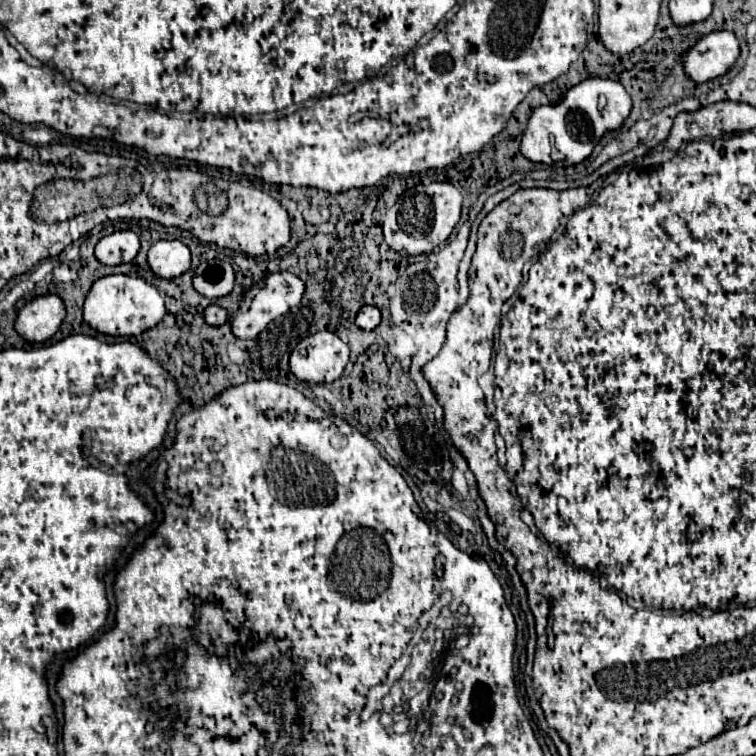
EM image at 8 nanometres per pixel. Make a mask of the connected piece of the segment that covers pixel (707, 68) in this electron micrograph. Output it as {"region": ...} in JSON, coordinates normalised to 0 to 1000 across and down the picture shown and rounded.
{"region":[[[942,41],[899,73],[905,97],[918,110],[934,110],[958,99],[976,78],[979,60],[966,41]]]}

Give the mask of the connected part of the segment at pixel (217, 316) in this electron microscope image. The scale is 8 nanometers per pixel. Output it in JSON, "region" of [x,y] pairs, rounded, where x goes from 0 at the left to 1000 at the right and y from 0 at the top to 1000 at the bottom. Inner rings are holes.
{"region":[[[275,403],[270,409],[270,422],[272,422],[275,430],[288,433],[288,430],[296,430],[302,425],[302,417],[299,417],[296,406],[291,406],[291,403]]]}

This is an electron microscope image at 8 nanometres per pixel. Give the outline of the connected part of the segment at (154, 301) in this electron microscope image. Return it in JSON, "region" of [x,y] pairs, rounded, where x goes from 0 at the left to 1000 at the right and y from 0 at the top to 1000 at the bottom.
{"region":[[[140,364],[124,372],[111,398],[111,425],[140,443],[185,443],[217,419],[217,398],[206,380],[177,364]]]}

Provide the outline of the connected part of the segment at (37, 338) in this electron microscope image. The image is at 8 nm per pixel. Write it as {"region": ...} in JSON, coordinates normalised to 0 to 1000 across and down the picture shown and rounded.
{"region":[[[53,390],[40,396],[21,419],[21,438],[40,454],[63,451],[85,425],[87,409],[77,390]]]}

